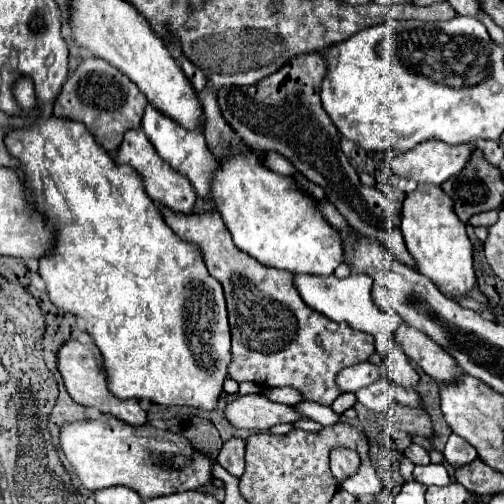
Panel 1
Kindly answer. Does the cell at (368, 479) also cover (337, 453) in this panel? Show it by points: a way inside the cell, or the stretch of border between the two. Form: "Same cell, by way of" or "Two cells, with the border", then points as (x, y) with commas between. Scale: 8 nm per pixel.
Two cells, with the border (343, 487), (343, 483), (348, 478), (350, 478), (350, 476), (356, 475), (356, 472), (359, 472), (361, 463)

